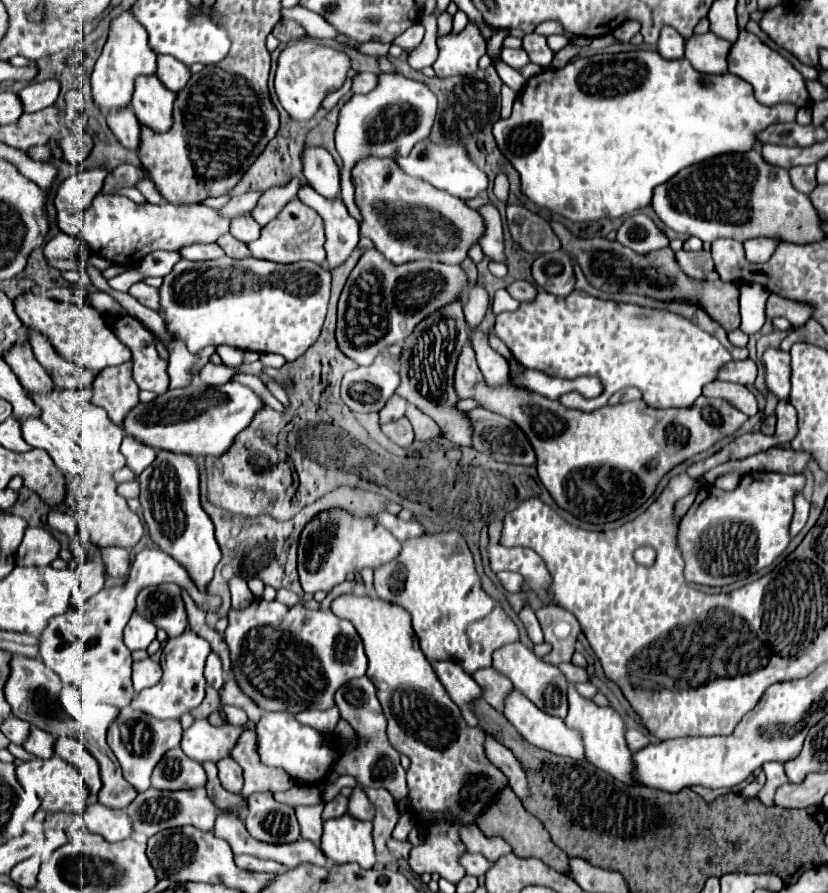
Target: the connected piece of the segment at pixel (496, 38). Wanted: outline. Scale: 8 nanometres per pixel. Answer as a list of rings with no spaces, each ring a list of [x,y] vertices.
[[[493,30],[493,34],[487,38],[487,56],[495,62],[501,60],[501,48],[503,48],[503,40],[509,36],[509,32],[505,30]]]

